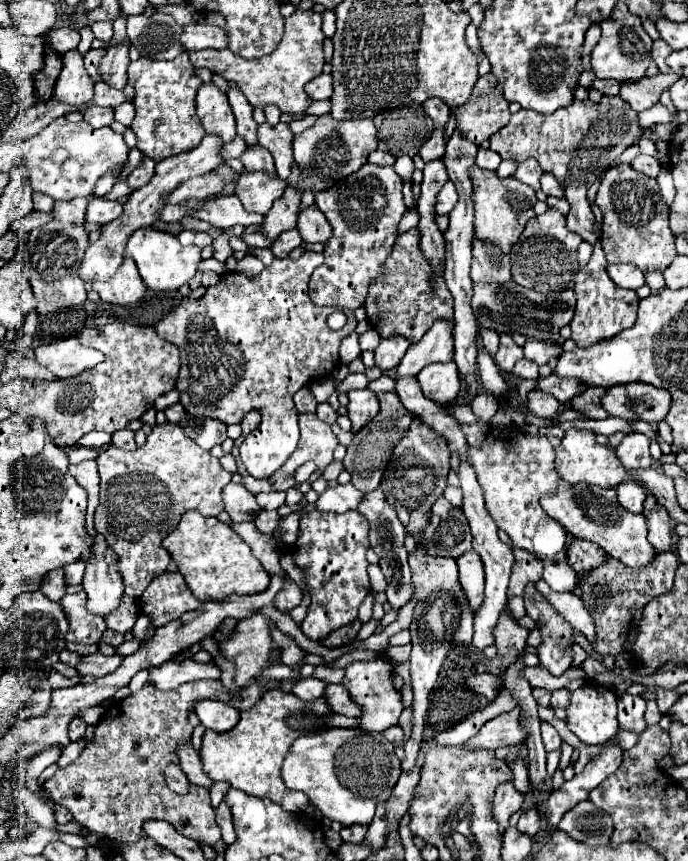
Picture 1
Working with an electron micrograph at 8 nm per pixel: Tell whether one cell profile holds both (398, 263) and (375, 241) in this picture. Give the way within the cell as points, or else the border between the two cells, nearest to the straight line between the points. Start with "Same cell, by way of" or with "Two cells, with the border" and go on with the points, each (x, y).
Two cells, with the border (363, 306), (370, 281), (383, 273), (383, 266), (386, 259), (389, 259), (392, 254), (397, 236)

